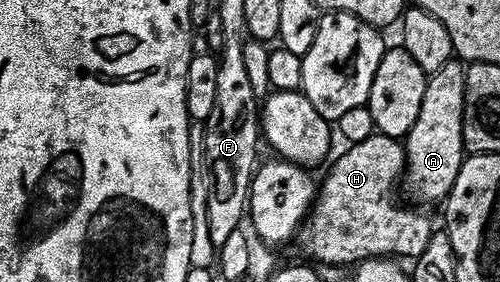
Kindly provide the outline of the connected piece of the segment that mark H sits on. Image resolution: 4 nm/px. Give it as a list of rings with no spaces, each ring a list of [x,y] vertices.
[[[371,132],[368,138],[363,138],[360,142],[355,142],[335,163],[331,166],[331,171],[324,176],[323,182],[321,178],[321,185],[318,187],[315,195],[315,201],[311,203],[311,209],[305,219],[305,225],[301,230],[301,239],[303,238],[303,250],[307,254],[319,254],[319,258],[323,262],[328,262],[331,266],[347,266],[364,262],[367,258],[385,258],[394,256],[396,259],[414,260],[421,256],[421,252],[425,252],[425,244],[429,244],[433,233],[431,222],[419,210],[410,210],[407,206],[402,206],[401,203],[395,202],[395,185],[400,185],[401,179],[405,174],[405,146],[398,138],[390,138],[378,132]]]

